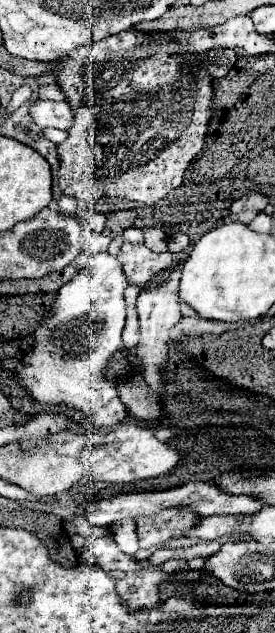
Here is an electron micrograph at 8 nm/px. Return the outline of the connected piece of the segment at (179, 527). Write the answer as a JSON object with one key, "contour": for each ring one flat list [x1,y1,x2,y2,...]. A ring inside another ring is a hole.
{"contour":[[169,507,155,515,139,515,135,517,139,547,149,549,171,537,185,535,193,531,203,517,185,509,185,507]]}

